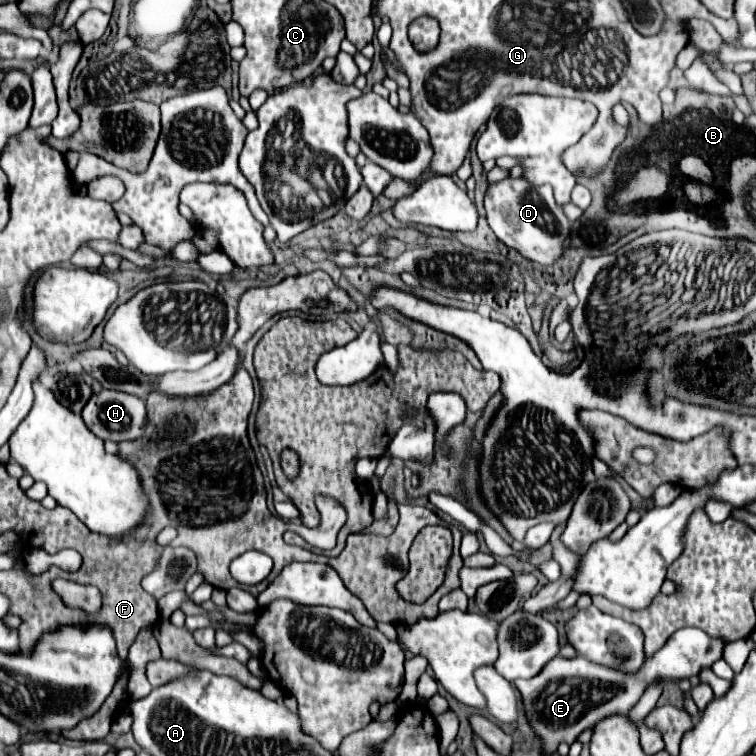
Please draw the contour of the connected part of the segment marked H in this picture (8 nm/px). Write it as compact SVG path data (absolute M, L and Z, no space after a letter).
M101 390L99 394L93 394L89 402L83 408L83 420L87 428L101 440L113 440L113 442L123 442L123 440L133 440L143 436L143 428L147 422L145 414L145 400L127 392L117 392L117 390Z

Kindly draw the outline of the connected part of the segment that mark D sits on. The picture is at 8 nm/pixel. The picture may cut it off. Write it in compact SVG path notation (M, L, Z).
M523 176L491 184L485 194L485 212L491 230L507 248L541 264L553 264L561 256L569 238L571 222L563 210L557 208L553 190L549 186L533 186Z

